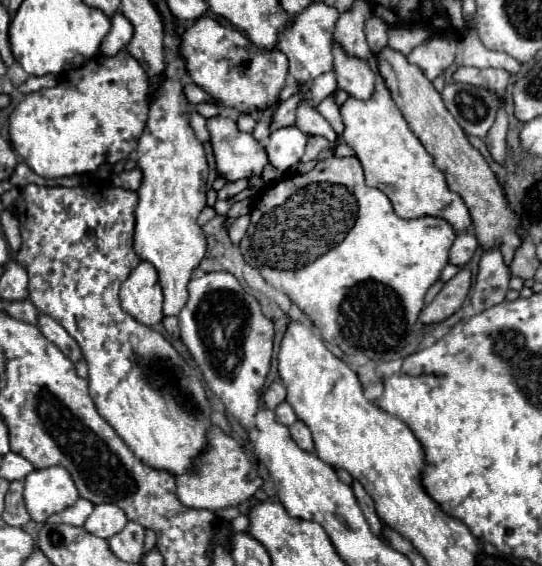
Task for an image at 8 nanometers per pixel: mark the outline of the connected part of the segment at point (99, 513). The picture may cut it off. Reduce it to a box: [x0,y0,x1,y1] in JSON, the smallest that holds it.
[85,503,127,539]

